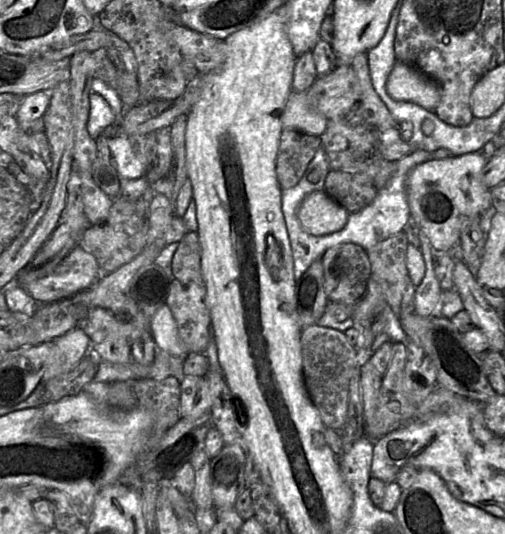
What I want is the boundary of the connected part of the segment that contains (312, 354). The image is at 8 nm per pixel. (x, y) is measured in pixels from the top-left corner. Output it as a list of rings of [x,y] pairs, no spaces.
[[[313,325],[302,330],[301,353],[304,371],[304,380],[307,391],[316,406],[325,427],[338,431],[343,425],[349,405],[349,384],[357,367],[363,363],[361,352],[353,347],[344,332],[339,330]]]

